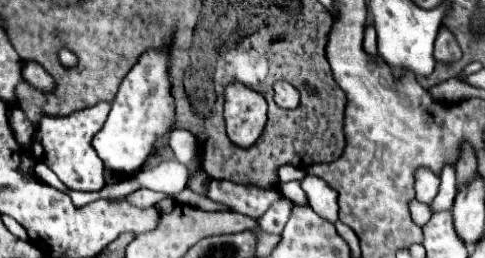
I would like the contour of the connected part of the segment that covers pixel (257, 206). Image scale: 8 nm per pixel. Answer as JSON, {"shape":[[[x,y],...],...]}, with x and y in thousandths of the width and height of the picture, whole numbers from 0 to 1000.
{"shape":[[[433,698],[425,760],[524,849],[540,837],[561,783],[586,767],[586,752],[569,729],[528,729],[520,713],[487,713],[470,698]]]}

